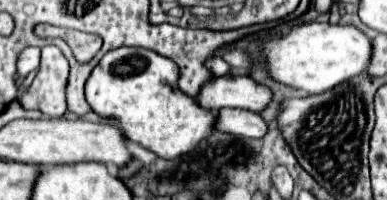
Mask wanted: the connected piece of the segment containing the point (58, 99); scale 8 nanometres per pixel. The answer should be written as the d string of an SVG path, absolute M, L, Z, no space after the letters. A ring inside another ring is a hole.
M56 46L42 48L42 60L34 82L16 98L26 110L40 110L46 118L62 118L66 114L66 80L68 60Z

